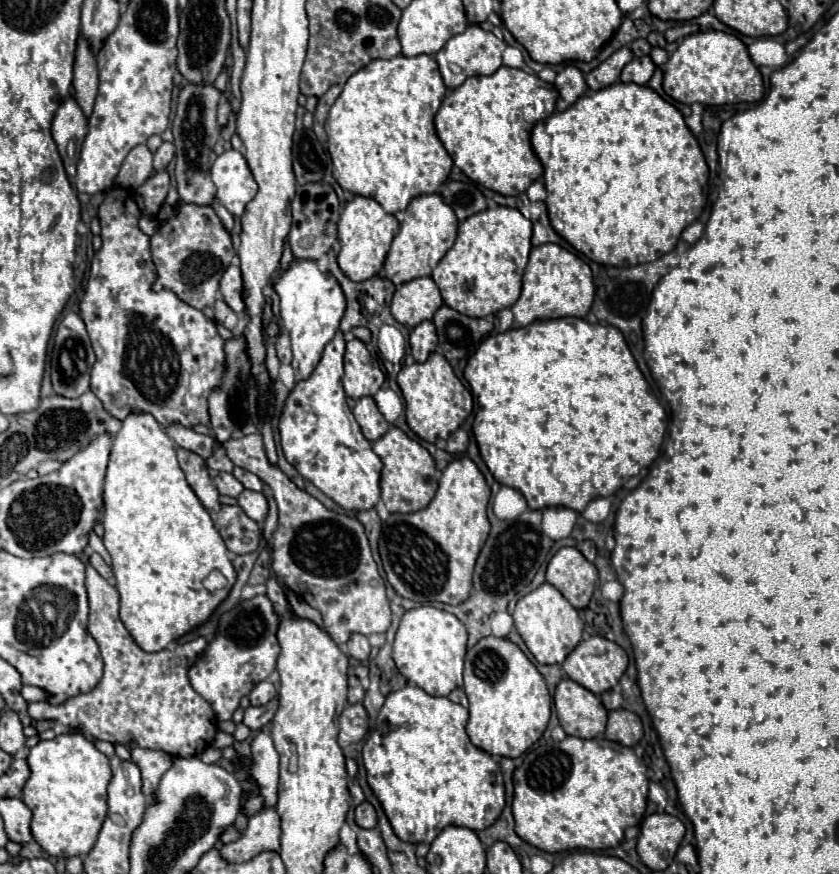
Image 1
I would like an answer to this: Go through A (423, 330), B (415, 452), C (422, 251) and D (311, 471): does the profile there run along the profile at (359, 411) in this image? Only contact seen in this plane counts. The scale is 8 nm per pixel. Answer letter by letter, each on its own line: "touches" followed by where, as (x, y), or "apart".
A: apart
B: touches (382, 435)
C: apart
D: touches (360, 427)

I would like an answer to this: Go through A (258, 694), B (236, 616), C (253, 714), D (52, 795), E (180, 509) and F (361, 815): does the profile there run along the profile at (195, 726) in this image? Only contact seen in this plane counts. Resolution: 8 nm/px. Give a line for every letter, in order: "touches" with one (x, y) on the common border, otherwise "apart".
A: apart
B: touches (196, 690)
C: apart
D: touches (83, 734)
E: touches (128, 630)
F: apart

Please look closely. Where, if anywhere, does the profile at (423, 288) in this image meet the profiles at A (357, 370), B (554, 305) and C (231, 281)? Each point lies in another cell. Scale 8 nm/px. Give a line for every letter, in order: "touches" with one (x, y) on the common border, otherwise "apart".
A: apart
B: apart
C: apart

